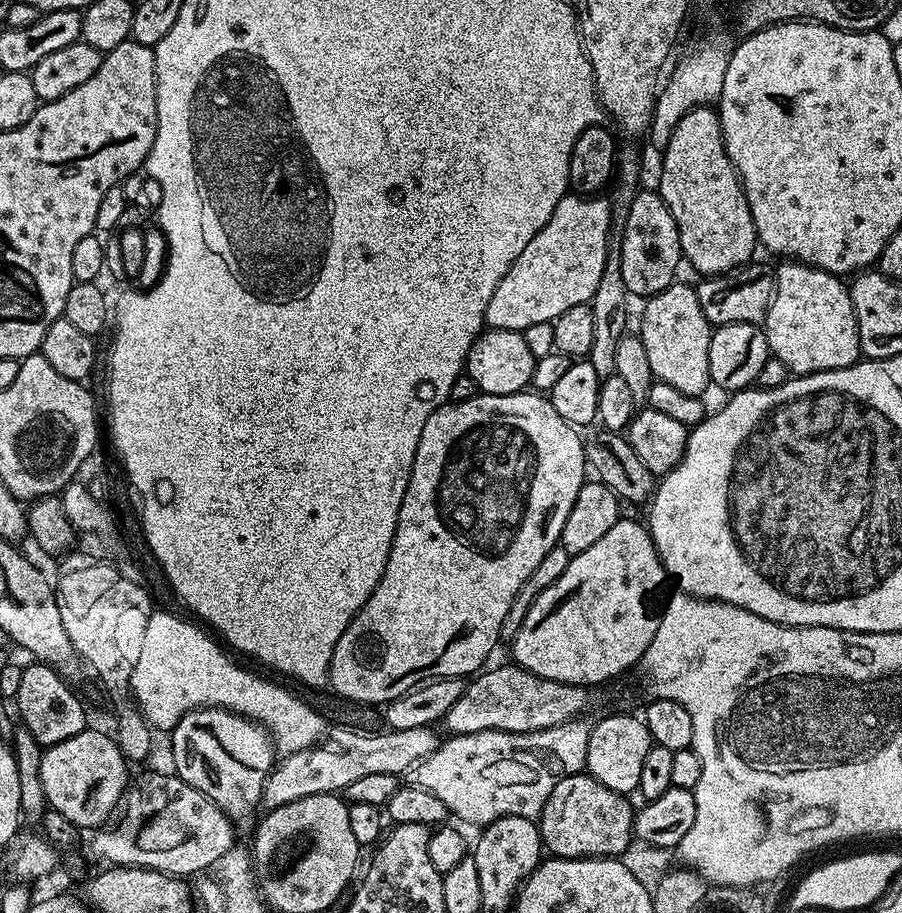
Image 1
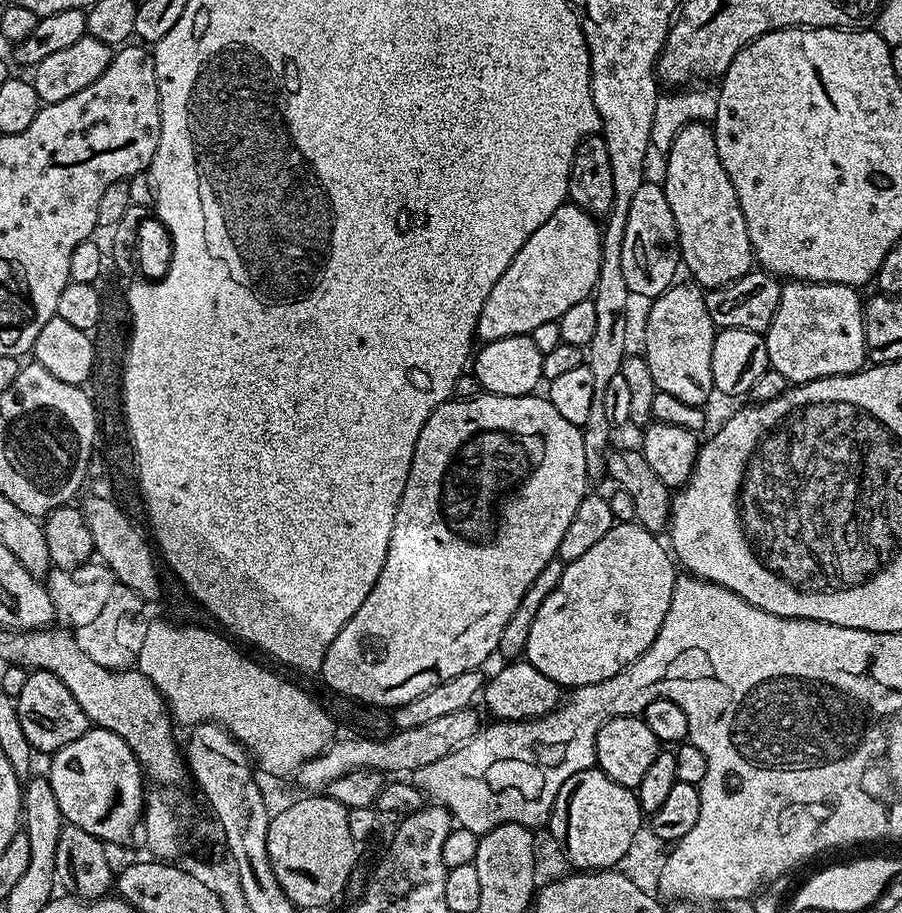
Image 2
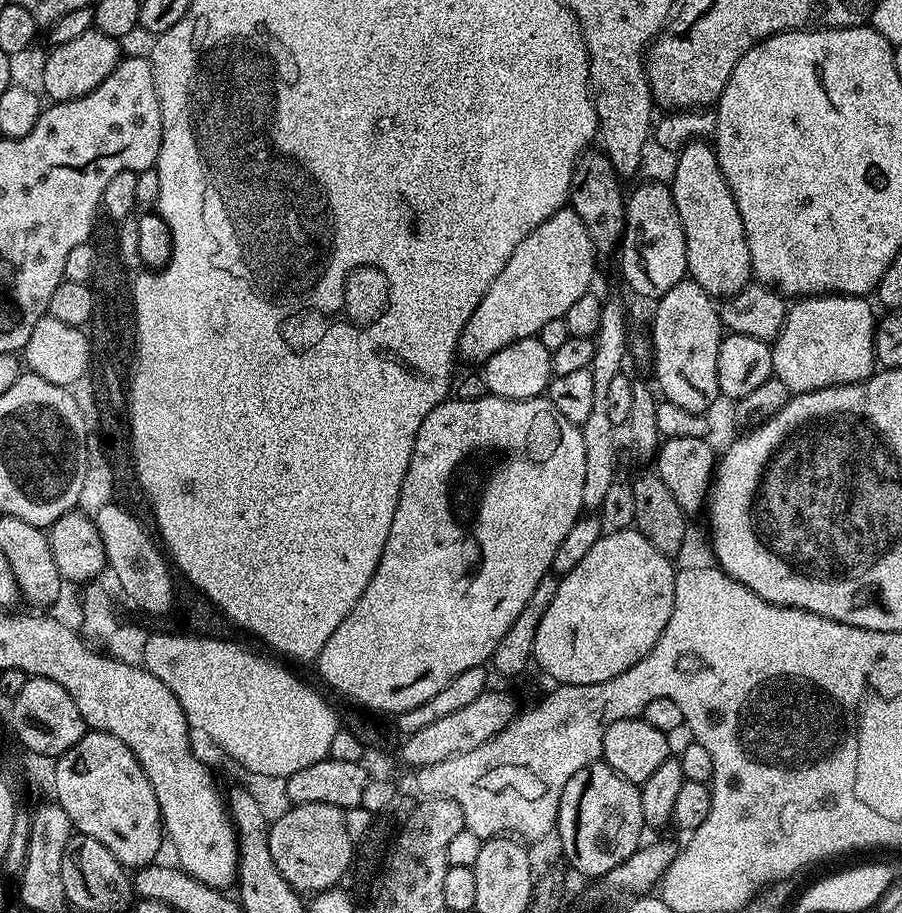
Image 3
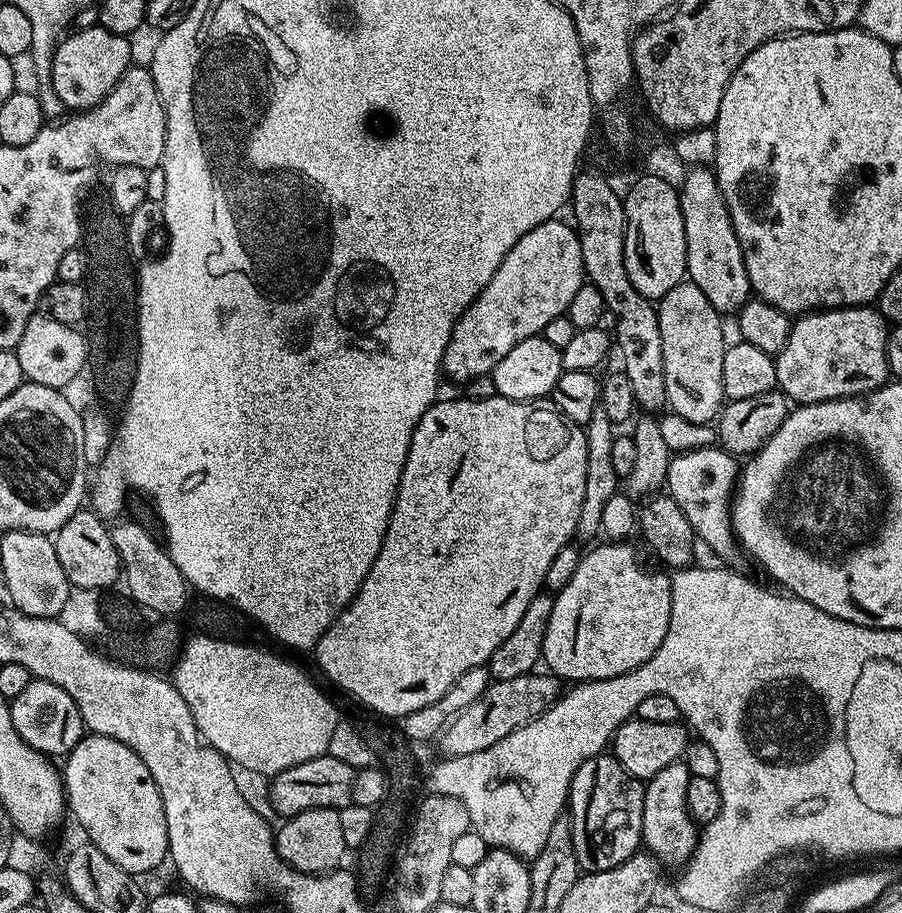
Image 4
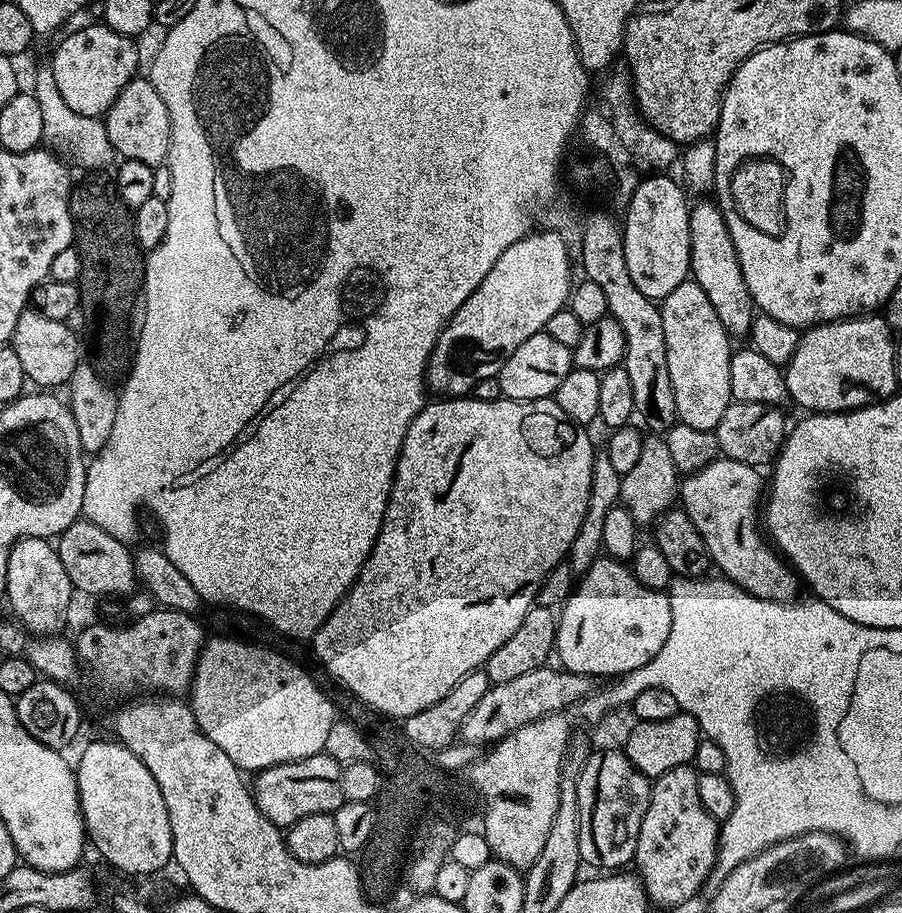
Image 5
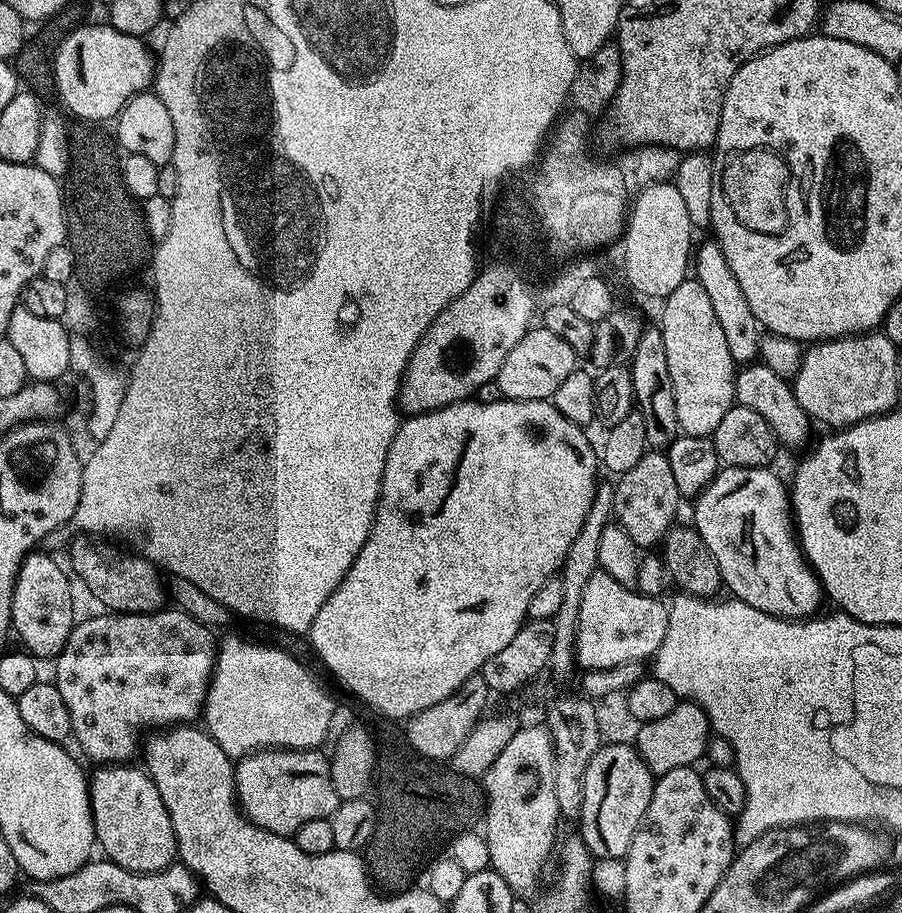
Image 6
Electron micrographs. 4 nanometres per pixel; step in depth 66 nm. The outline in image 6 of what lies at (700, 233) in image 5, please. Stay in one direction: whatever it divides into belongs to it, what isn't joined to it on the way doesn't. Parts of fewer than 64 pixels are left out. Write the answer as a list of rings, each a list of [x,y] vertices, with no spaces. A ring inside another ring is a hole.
[[[708,238],[701,248],[699,245],[695,249],[694,278],[702,286],[702,290],[706,290],[710,303],[714,305],[714,314],[726,334],[726,346],[733,360],[740,366],[753,363],[760,354],[762,329],[754,318],[754,310],[750,310],[750,302],[746,302],[746,294],[742,294],[742,286],[738,286],[738,278],[734,278],[734,270],[730,270],[730,262],[726,262],[726,254],[715,239]]]

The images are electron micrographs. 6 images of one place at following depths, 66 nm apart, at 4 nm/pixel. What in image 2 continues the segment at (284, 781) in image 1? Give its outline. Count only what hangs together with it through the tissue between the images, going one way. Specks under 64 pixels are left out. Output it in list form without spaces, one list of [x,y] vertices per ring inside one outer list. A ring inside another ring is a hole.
[[[472,708],[454,710],[454,714],[445,714],[442,718],[433,718],[422,726],[410,726],[393,731],[384,740],[365,740],[348,738],[328,745],[319,756],[310,758],[299,770],[298,779],[304,790],[327,789],[334,778],[342,778],[342,774],[357,772],[359,768],[367,768],[381,774],[411,774],[422,766],[430,766],[430,762],[438,762],[438,758],[446,758],[454,750],[461,748],[470,738],[474,738],[482,727],[482,721],[475,716]]]

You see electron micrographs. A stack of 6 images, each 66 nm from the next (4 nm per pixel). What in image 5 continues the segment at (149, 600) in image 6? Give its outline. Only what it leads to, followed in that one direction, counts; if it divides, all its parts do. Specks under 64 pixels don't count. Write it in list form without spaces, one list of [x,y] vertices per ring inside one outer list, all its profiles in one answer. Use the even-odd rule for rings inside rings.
[[[75,520],[66,531],[60,533],[58,551],[62,566],[66,566],[66,574],[77,593],[116,596],[119,592],[128,592],[132,587],[137,587],[134,554],[129,545],[118,542],[118,538],[110,538],[102,526],[94,526],[89,520]]]

